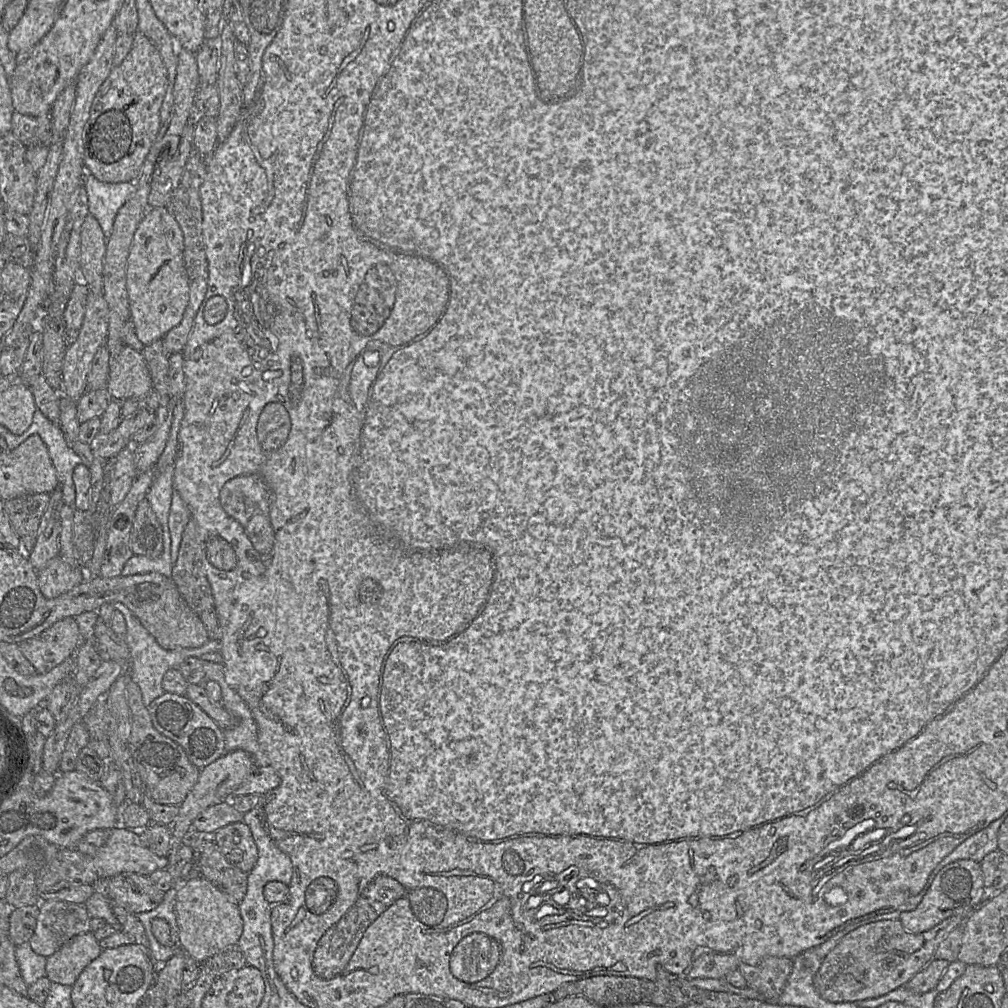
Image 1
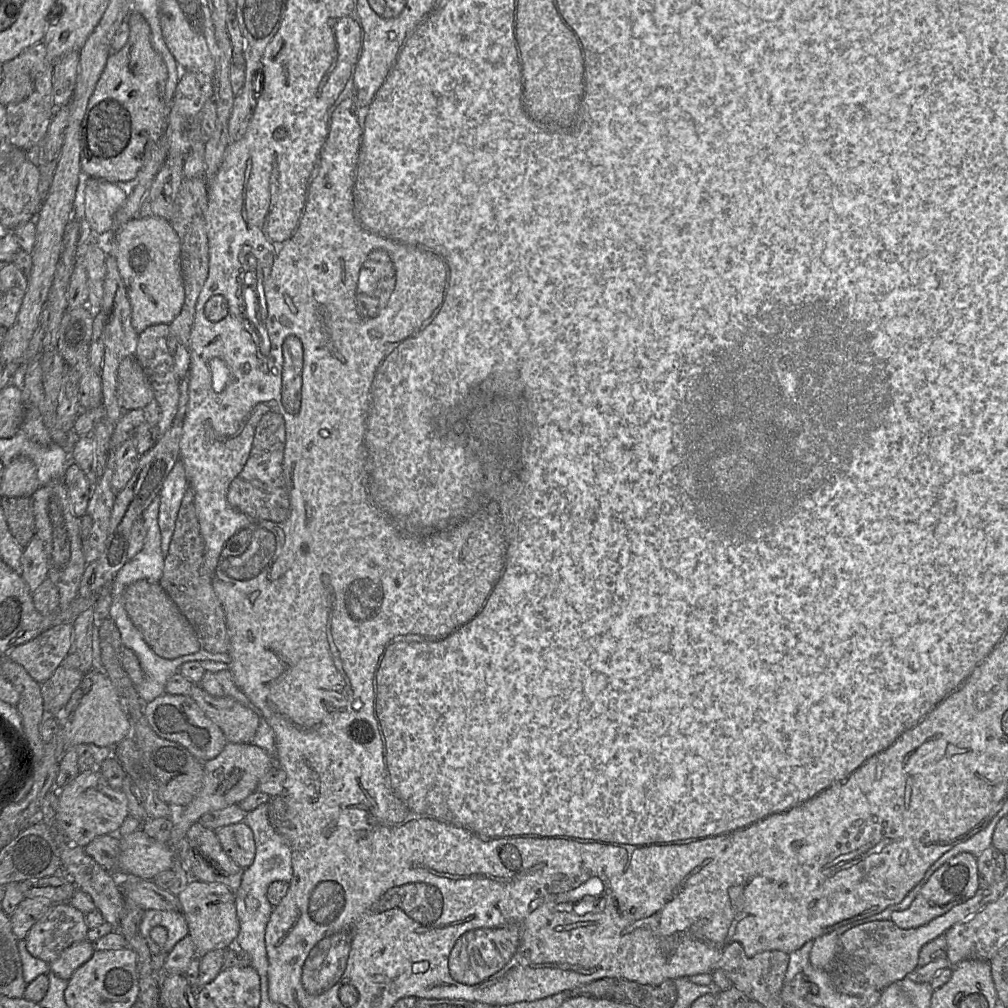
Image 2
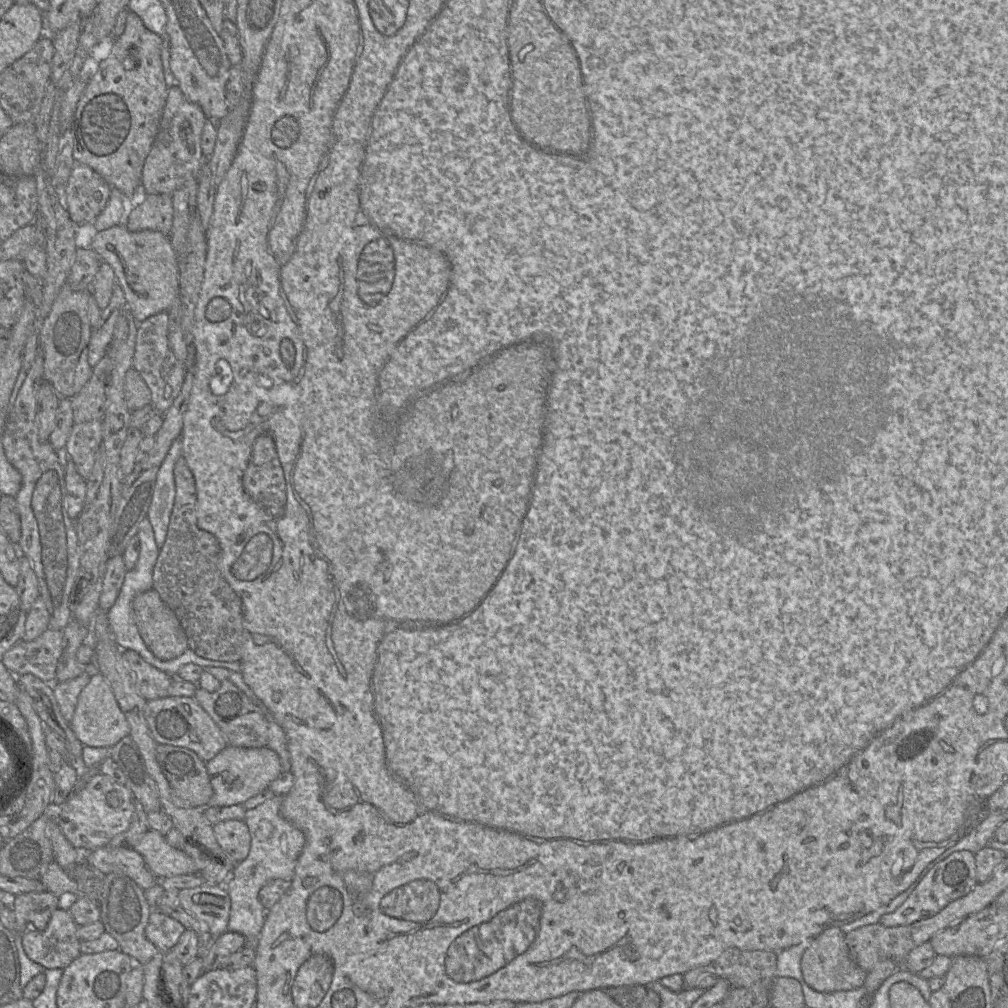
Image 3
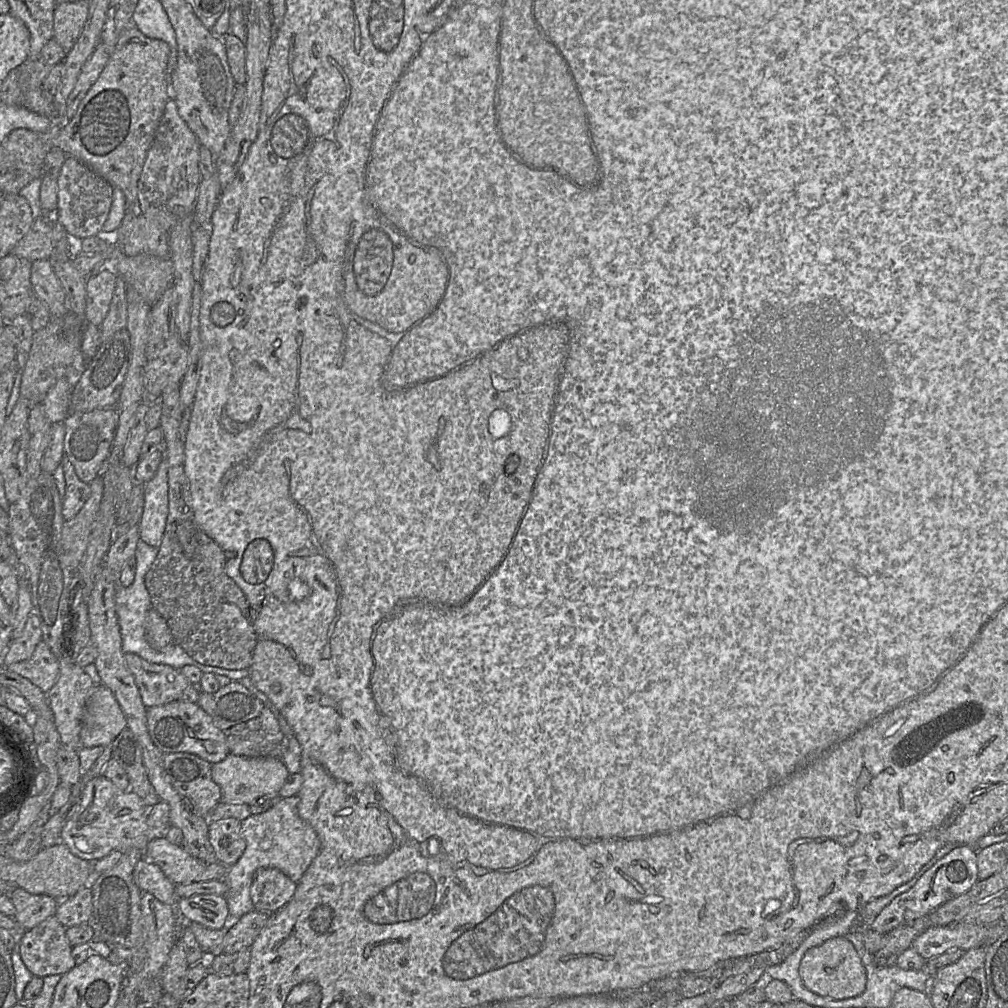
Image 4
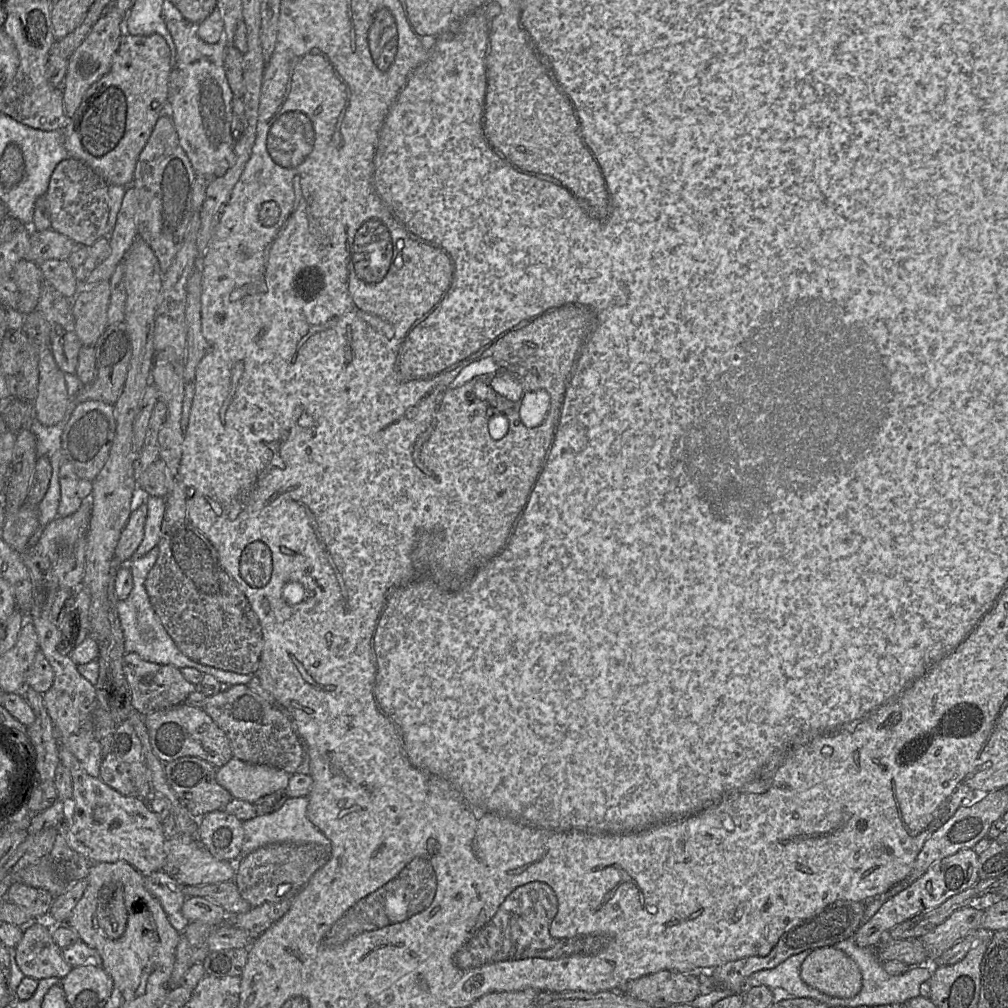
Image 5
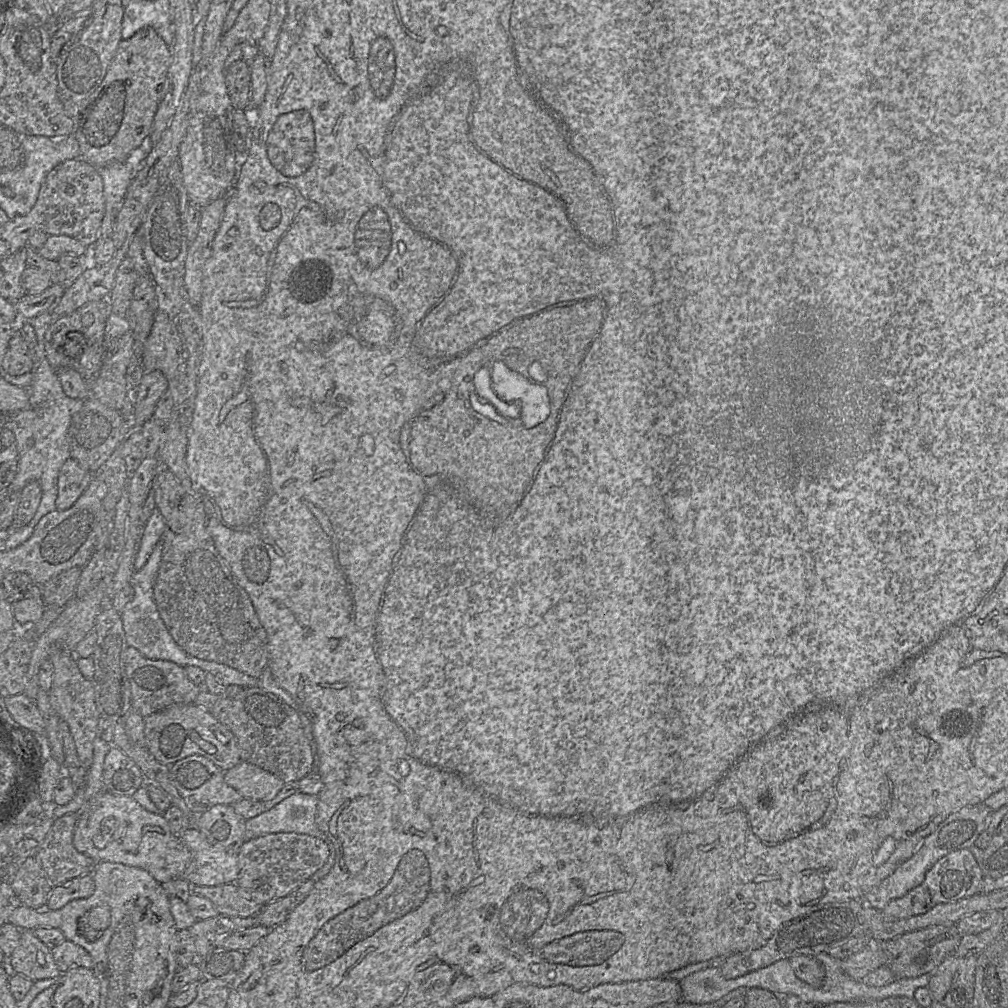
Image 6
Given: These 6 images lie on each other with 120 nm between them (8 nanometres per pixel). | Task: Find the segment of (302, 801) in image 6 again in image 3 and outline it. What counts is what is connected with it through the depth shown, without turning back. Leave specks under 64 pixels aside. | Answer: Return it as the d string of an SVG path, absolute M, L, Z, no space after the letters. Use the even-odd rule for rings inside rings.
M274 795L261 805L246 810L243 821L248 826L251 836L250 851L245 860L236 863L231 876L223 885L231 901L227 930L242 934L247 941L247 946L254 949L267 912L259 901L258 893L270 880L291 881L293 879L298 857L305 845L303 832L280 813L283 797Z

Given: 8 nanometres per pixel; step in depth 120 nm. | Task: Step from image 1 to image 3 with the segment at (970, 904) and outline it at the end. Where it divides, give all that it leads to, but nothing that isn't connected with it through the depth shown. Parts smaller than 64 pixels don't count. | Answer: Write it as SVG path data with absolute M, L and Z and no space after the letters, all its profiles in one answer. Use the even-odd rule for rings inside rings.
M958 851L937 863L921 877L915 890L905 902L891 913L884 914L879 923L886 927L909 925L930 918L951 902L967 895L977 884L975 855L969 851Z

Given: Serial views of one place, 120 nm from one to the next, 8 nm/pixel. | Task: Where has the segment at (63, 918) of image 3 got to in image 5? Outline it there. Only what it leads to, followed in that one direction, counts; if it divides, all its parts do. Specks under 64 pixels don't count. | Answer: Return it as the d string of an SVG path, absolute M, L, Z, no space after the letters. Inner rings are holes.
M33 920L24 927L16 948L15 959L26 977L41 980L65 977L73 968L62 956L62 949L52 938L52 925L46 920Z

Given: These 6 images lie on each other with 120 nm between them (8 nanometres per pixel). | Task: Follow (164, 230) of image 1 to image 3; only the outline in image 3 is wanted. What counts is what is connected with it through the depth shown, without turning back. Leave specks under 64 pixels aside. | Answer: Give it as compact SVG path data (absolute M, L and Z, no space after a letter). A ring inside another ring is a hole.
M124 224L98 232L91 249L114 271L128 308L141 323L157 313L168 311L179 296L178 259L169 236L152 230L129 231Z

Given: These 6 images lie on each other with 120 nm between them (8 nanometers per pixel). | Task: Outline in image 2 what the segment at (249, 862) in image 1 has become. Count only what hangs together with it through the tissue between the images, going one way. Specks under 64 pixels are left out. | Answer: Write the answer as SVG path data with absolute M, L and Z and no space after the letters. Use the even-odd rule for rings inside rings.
M245 822L223 826L215 833L225 853L243 869L254 861L256 845L251 828Z

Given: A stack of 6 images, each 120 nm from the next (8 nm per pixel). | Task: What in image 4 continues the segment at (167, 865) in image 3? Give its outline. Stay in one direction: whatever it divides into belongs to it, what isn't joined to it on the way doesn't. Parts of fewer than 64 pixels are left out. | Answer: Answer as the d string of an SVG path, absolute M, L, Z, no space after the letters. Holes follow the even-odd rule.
M156 836L148 842L144 858L158 865L175 885L223 880L229 868L219 862L209 864L200 861L163 836Z

